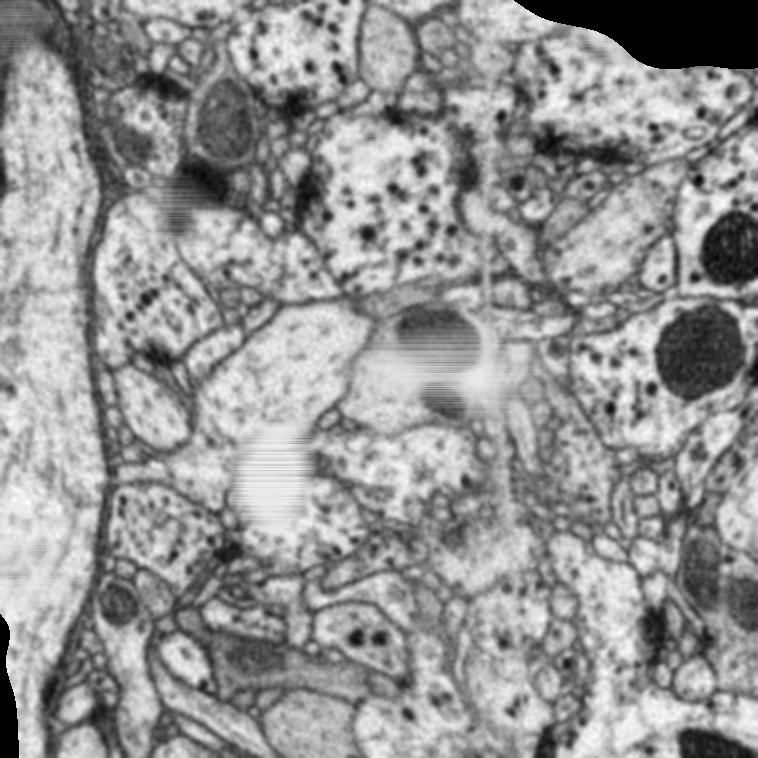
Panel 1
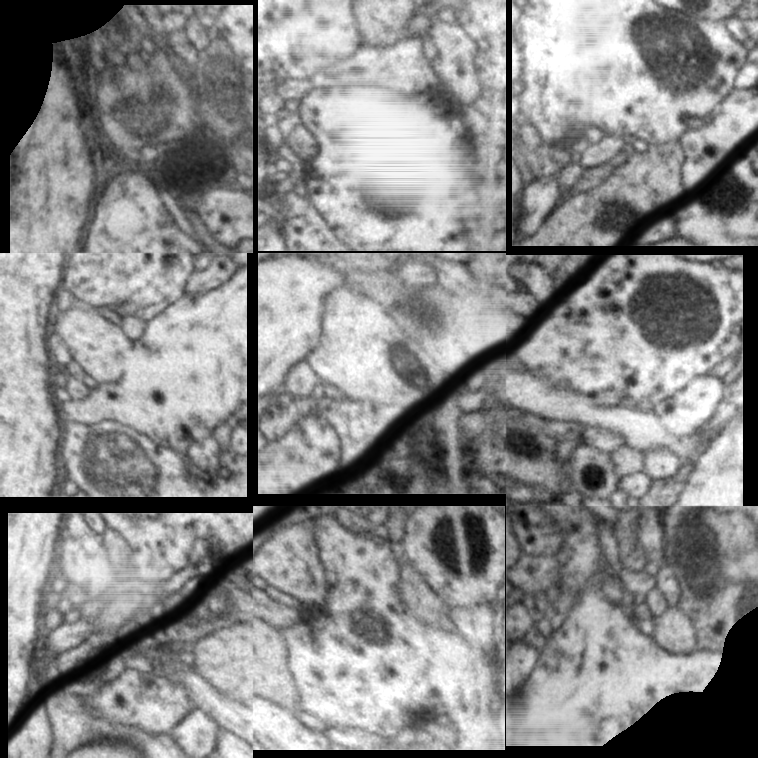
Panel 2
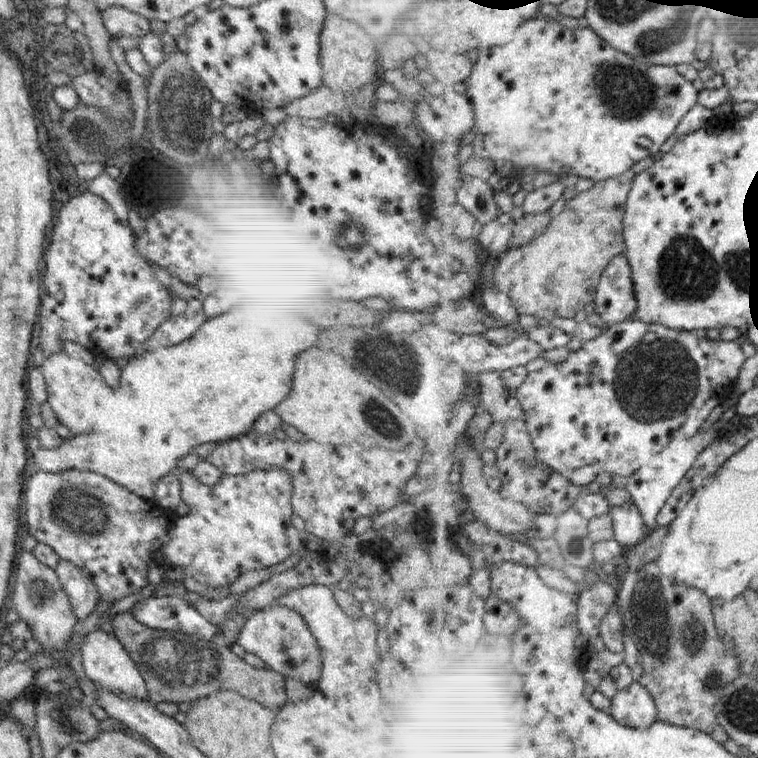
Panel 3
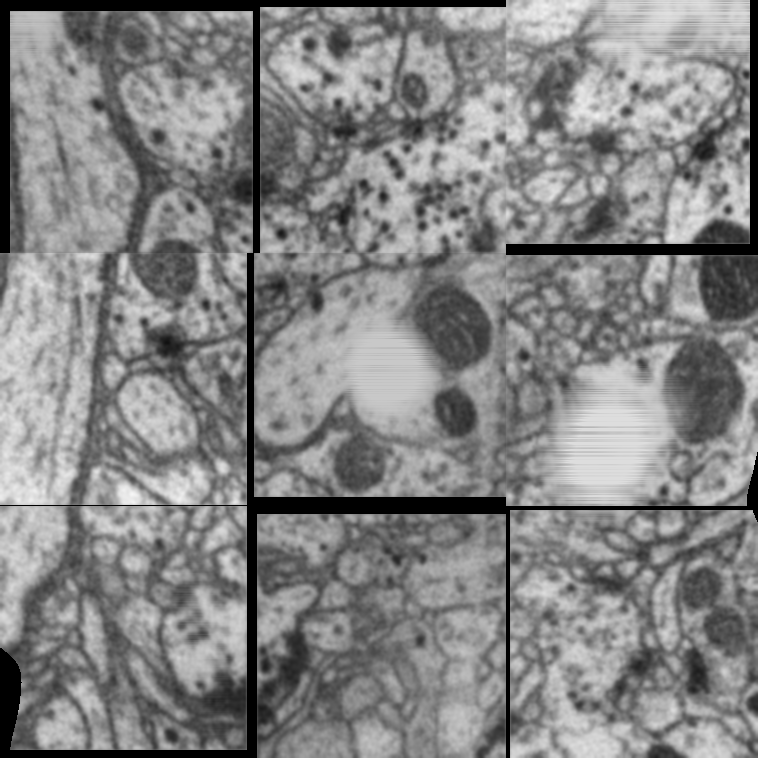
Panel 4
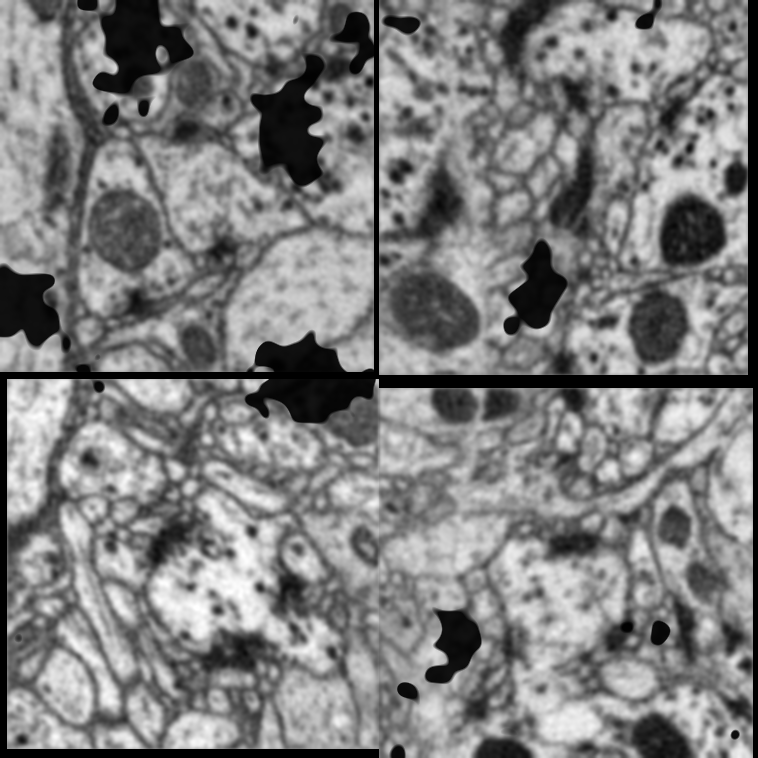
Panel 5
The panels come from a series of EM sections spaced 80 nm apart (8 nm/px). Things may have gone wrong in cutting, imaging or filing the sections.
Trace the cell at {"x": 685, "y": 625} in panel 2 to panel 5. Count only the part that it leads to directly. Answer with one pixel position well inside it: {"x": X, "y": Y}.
{"x": 631, "y": 678}

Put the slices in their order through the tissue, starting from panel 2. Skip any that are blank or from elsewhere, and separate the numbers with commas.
2, 3, 1, 4, 5

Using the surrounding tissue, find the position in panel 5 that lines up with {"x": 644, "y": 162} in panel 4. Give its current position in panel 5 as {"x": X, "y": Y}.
{"x": 615, "y": 123}

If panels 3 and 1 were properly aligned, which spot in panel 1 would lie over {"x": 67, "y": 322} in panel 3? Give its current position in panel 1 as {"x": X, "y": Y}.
{"x": 119, "y": 322}

